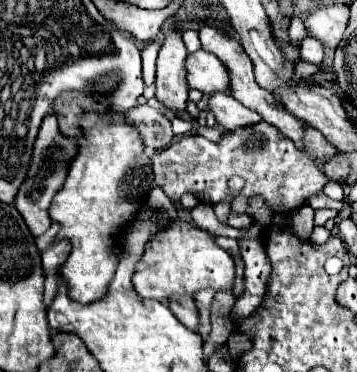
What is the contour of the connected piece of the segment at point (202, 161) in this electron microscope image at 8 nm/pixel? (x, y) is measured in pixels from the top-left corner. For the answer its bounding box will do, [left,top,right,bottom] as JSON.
[152,122,338,214]

